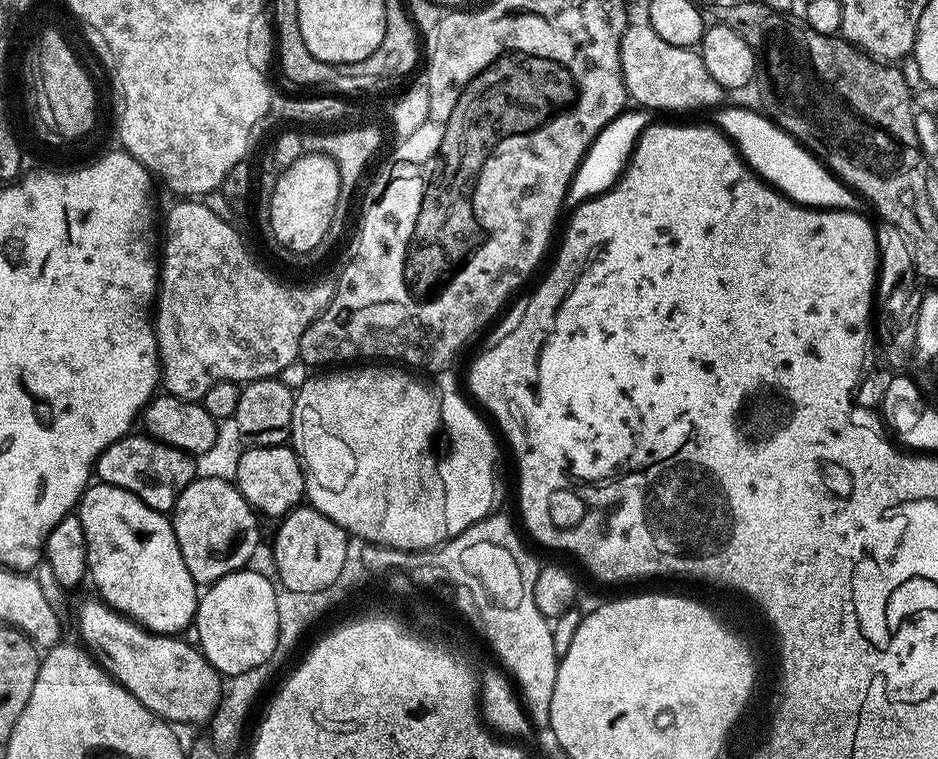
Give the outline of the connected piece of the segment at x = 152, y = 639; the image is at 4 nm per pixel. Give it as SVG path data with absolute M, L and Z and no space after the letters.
M99 598L86 601L76 620L80 623L79 639L83 647L96 657L105 672L130 690L130 694L134 694L134 698L155 716L176 726L207 725L211 721L220 705L222 677L195 643L187 644L179 635L164 636L161 632L152 632Z

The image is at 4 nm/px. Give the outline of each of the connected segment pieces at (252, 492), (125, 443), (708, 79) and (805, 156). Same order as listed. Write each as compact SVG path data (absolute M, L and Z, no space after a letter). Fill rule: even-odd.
M288 444L274 446L245 447L238 462L238 474L234 481L237 488L246 498L246 502L261 517L276 516L283 518L305 499L304 465L296 455L295 448ZM264 515L264 516L263 516Z
M129 434L124 439L114 442L96 459L95 479L102 484L125 488L127 492L132 492L142 502L146 502L146 506L150 506L154 510L165 514L171 513L172 509L176 507L178 494L182 494L182 490L186 490L189 482L197 479L195 459L174 446L163 444L161 440L153 440L147 434L136 435Z
M647 22L629 23L622 34L620 47L622 62L622 78L633 101L637 100L639 107L644 110L665 108L668 112L688 112L691 108L710 108L725 103L726 90L714 82L710 70L706 70L706 62L702 62L699 51L670 46Z
M722 106L714 113L713 123L735 144L745 163L765 183L771 184L781 195L804 207L857 211L861 197L839 177L835 177L817 157L799 141L778 127L765 113L740 106Z

